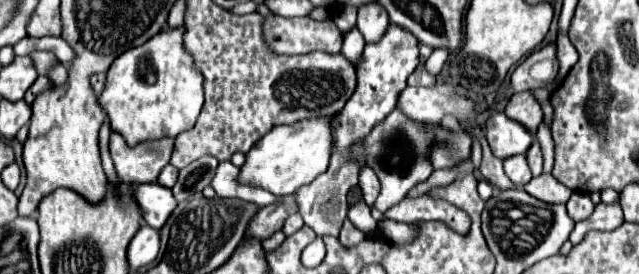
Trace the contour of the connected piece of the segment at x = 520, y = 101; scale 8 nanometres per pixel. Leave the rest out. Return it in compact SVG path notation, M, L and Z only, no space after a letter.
M530 92L514 94L510 98L510 102L506 104L504 114L510 120L516 120L518 124L522 124L532 136L536 136L536 130L542 122L542 110L540 110L540 104L534 100L534 96Z

